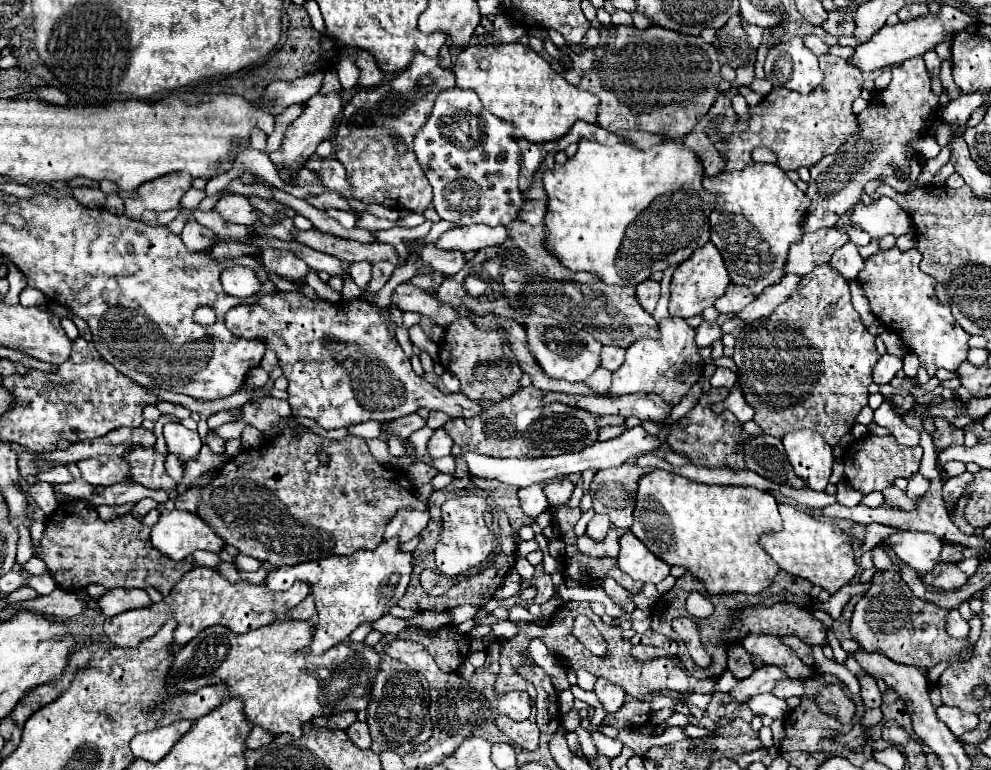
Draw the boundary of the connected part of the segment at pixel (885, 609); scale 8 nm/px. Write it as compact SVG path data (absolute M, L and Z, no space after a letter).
M877 572L871 580L869 592L857 602L851 618L851 636L863 652L877 652L897 664L911 664L917 668L931 668L947 660L959 664L955 658L967 646L967 640L953 638L945 632L945 616L949 610L935 608L913 596L899 572Z

